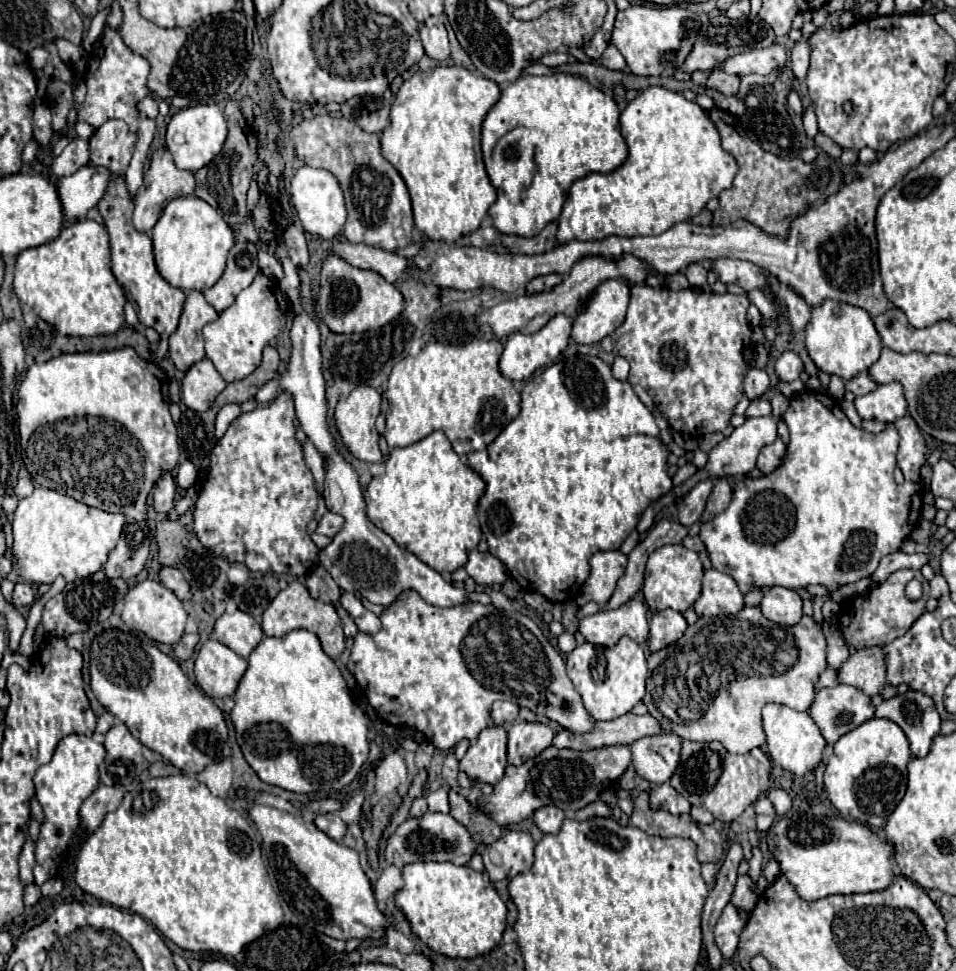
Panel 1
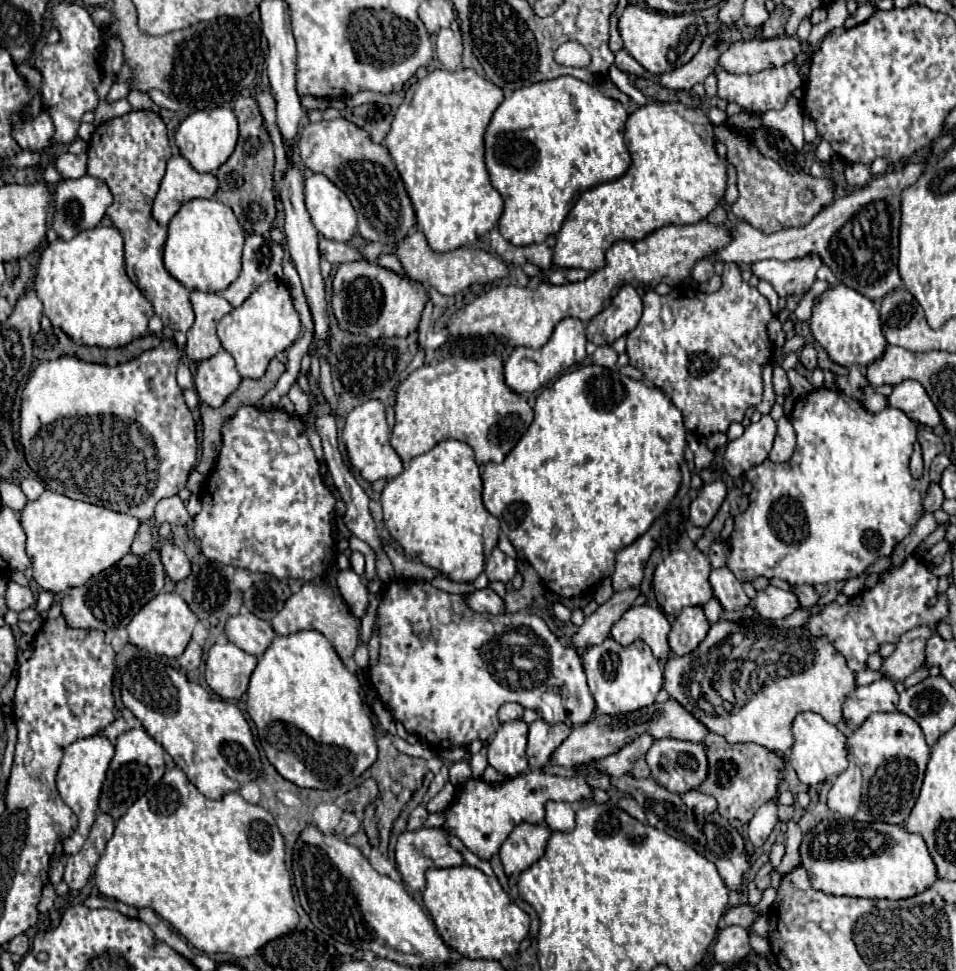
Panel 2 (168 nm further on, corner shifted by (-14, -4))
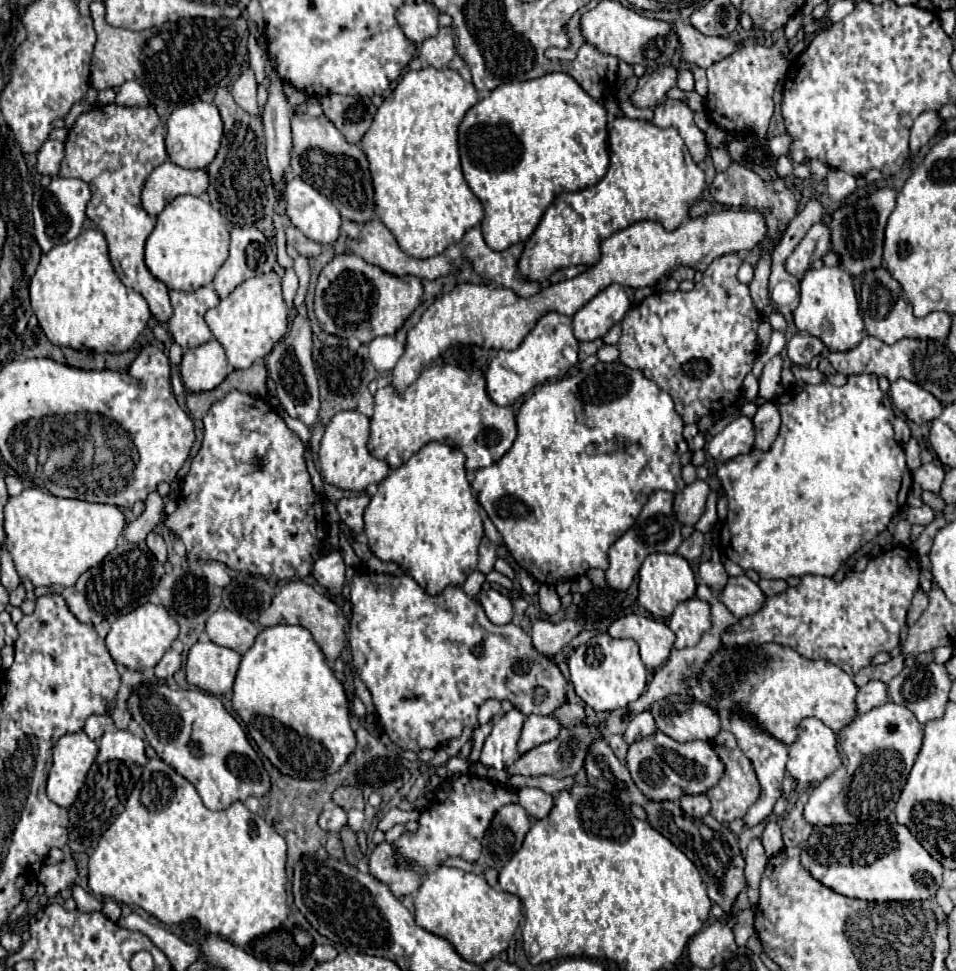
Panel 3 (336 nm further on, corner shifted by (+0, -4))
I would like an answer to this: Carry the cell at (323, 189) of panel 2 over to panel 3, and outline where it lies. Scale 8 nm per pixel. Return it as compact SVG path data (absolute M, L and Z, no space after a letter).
M302 178L286 182L286 216L306 234L306 238L328 246L340 234L340 214L330 206L330 200Z

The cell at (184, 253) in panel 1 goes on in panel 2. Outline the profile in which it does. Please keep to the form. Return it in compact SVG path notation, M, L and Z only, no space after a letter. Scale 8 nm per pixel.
M190 200L168 224L168 240L164 246L166 270L188 290L222 292L240 274L240 256L244 246L244 230L230 206L218 200Z

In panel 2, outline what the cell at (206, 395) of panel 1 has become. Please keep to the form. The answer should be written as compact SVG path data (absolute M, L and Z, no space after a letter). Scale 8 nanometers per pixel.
M220 350L216 356L200 362L194 376L200 400L212 408L220 408L240 382L242 378L236 372L234 358L226 350Z

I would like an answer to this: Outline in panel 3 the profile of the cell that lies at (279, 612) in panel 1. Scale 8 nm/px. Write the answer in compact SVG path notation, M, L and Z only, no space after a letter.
M292 580L284 584L280 588L280 592L274 596L270 608L260 616L258 622L262 628L276 626L276 624L300 624L300 626L308 628L310 634L314 636L316 644L324 652L326 662L334 662L340 656L344 642L346 642L346 632L344 632L346 618L344 618L342 610L328 596L318 592L316 588L302 580Z

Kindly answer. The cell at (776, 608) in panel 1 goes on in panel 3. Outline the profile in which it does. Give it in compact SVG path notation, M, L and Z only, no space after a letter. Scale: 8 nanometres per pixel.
M730 576L726 586L718 590L716 596L736 618L756 614L762 608L762 602L766 602L760 586L748 576Z

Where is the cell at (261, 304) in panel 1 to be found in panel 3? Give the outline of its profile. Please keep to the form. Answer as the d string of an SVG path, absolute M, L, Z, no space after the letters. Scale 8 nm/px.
M268 272L244 280L228 298L206 312L206 322L214 338L224 346L232 368L250 368L256 360L270 354L276 342L282 340L288 328L288 306L282 298L280 276Z

